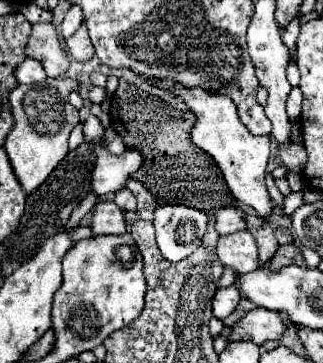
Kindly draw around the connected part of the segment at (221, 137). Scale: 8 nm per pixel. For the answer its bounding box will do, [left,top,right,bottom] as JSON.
[140,76,272,218]

